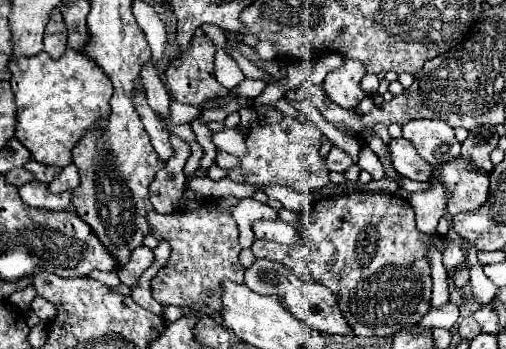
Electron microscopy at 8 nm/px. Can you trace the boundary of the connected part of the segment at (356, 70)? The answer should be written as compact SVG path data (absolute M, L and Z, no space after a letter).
M345 60L345 64L327 74L323 82L323 90L331 102L341 108L355 108L363 98L363 90L359 88L361 78L365 76L365 68L361 62Z

